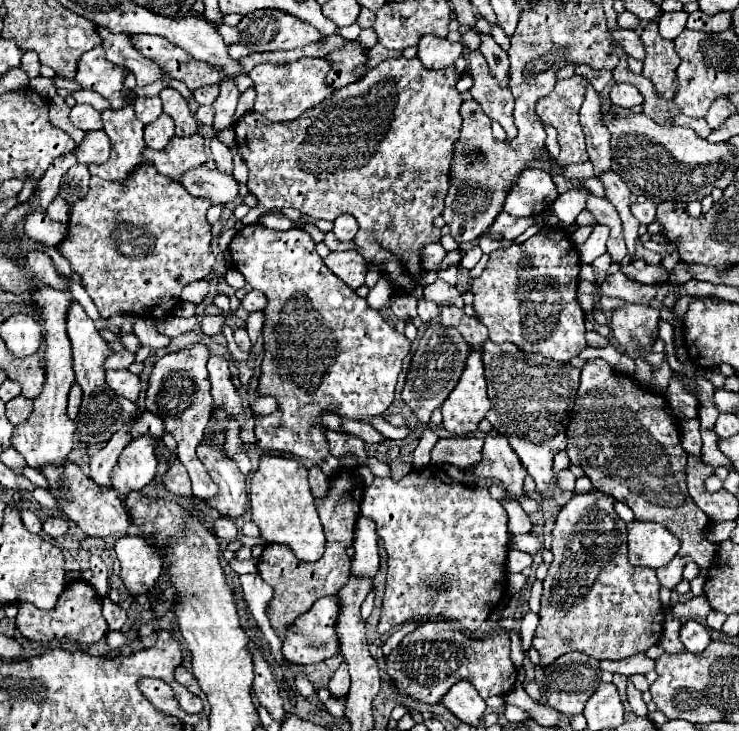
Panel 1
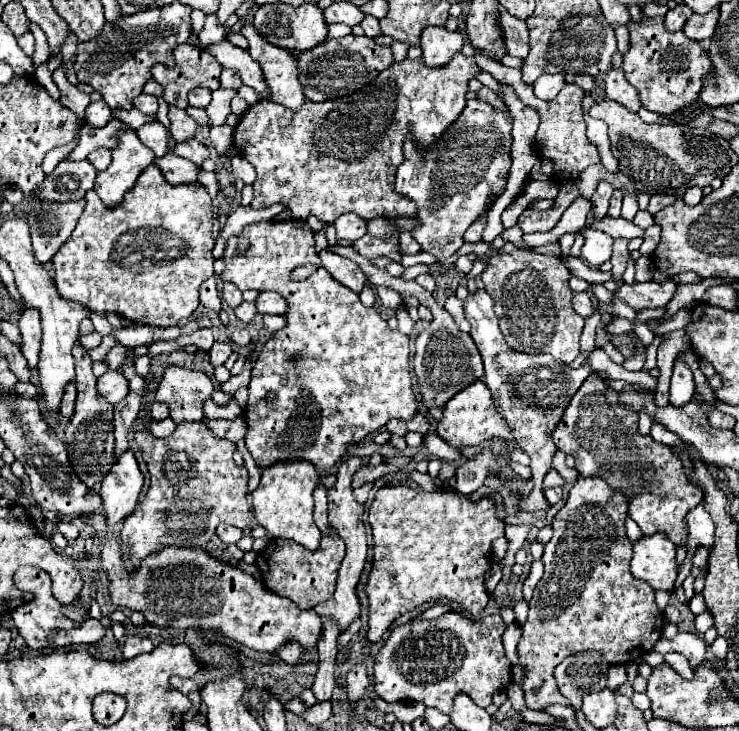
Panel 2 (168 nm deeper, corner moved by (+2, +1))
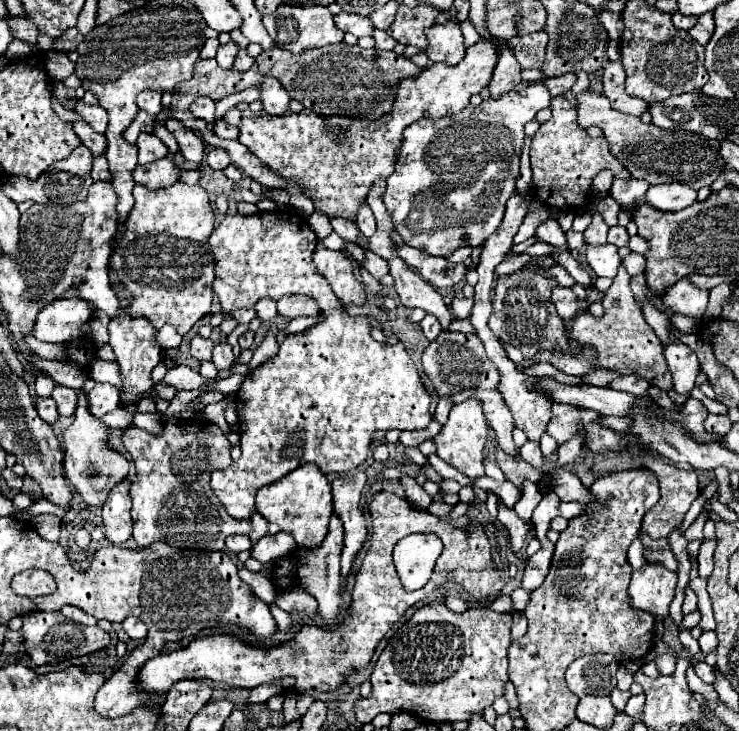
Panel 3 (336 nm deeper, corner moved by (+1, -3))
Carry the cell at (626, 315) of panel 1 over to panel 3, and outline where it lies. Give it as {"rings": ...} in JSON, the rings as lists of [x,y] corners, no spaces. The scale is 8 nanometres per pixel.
{"rings":[[[554,250],[552,254],[550,254],[578,284],[582,284],[584,288],[588,288],[590,286],[590,282],[592,282],[592,278],[590,278],[590,274],[580,266],[580,262],[568,252],[568,250]]]}

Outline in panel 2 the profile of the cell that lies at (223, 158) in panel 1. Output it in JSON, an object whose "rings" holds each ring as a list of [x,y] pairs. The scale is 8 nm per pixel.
{"rings":[[[223,124],[223,126],[213,126],[211,128],[211,134],[209,134],[209,142],[211,146],[217,150],[219,156],[223,156],[223,152],[233,146],[234,128],[229,124]]]}

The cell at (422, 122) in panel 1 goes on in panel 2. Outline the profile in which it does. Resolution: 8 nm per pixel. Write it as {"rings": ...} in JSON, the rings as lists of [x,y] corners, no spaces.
{"rings":[[[455,54],[451,62],[441,68],[429,68],[421,58],[405,58],[401,64],[391,64],[379,72],[369,86],[351,96],[327,102],[305,102],[299,112],[291,112],[285,106],[269,100],[261,100],[249,106],[235,128],[233,142],[237,152],[257,170],[251,206],[261,210],[273,204],[285,204],[291,210],[293,218],[305,220],[307,216],[317,216],[325,224],[333,224],[335,218],[343,212],[353,212],[365,222],[385,214],[401,214],[401,218],[413,218],[413,214],[417,214],[417,206],[393,190],[395,172],[405,160],[403,142],[407,136],[413,136],[417,150],[429,150],[433,142],[437,142],[437,138],[441,138],[445,130],[453,126],[465,108],[467,82],[475,78],[477,68],[479,66],[475,60],[465,58],[463,54]]]}

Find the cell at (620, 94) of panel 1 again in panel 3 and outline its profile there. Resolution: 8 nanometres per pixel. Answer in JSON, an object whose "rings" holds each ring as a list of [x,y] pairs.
{"rings":[[[608,60],[608,64],[602,70],[604,96],[610,100],[614,110],[624,112],[624,114],[632,114],[632,116],[642,116],[648,106],[640,98],[626,94],[624,80],[626,80],[626,72],[624,72],[622,62],[620,60],[614,60],[614,62]]]}

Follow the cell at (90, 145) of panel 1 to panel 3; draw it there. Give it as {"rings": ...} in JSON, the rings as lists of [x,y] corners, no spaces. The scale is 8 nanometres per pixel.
{"rings":[[[106,156],[94,158],[94,168],[92,168],[92,180],[94,180],[94,182],[98,182],[98,180],[110,182],[110,170],[108,170],[108,162],[106,162]]]}

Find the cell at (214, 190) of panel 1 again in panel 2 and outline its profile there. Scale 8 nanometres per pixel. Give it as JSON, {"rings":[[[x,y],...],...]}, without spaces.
{"rings":[[[167,152],[163,158],[155,158],[153,162],[161,168],[165,180],[173,186],[199,182],[201,166],[193,166],[193,162],[189,162],[185,158],[179,158],[179,156],[173,156],[171,152]]]}

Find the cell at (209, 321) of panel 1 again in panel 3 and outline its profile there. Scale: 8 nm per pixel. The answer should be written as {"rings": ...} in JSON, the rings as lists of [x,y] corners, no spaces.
{"rings":[[[194,336],[192,338],[192,346],[190,346],[190,350],[192,350],[192,356],[196,358],[196,360],[212,360],[212,348],[214,348],[214,342],[212,340],[206,340],[206,338],[202,338],[202,336]]]}

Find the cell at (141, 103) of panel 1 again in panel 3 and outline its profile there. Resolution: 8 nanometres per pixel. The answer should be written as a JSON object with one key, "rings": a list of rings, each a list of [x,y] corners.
{"rings":[[[144,90],[138,94],[138,108],[148,112],[148,114],[158,114],[162,110],[162,104],[160,104],[160,98],[162,98],[162,92],[160,90]]]}

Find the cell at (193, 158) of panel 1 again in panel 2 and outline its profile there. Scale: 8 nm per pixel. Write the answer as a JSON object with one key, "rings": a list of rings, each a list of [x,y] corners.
{"rings":[[[189,138],[189,142],[177,142],[171,152],[185,158],[185,160],[195,162],[195,164],[203,164],[203,160],[209,158],[207,146],[201,144],[197,138]]]}

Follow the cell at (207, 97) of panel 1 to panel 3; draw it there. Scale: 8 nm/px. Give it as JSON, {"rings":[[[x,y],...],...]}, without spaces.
{"rings":[[[196,98],[194,104],[190,106],[190,112],[200,118],[200,120],[206,120],[208,124],[212,124],[216,118],[214,118],[214,102],[210,98]]]}

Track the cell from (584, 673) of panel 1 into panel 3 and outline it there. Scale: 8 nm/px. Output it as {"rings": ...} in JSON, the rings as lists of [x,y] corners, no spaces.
{"rings":[[[590,654],[574,660],[566,670],[568,688],[578,696],[610,696],[616,688],[618,662],[610,654]]]}

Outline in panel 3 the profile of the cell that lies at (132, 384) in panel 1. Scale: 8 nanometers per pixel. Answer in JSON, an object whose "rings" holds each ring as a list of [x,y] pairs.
{"rings":[[[96,384],[88,392],[88,410],[90,414],[96,414],[96,418],[102,418],[104,414],[116,410],[120,406],[120,394],[112,384]]]}

